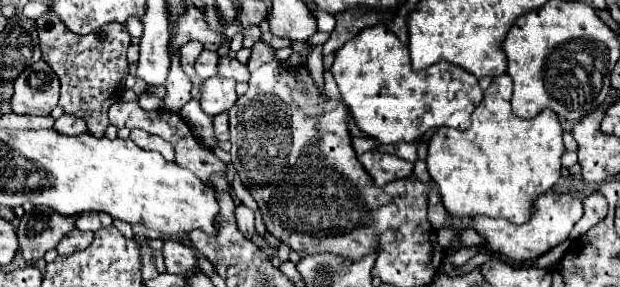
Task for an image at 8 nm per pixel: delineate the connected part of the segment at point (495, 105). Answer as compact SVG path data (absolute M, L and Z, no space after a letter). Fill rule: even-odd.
M507 73L495 77L481 105L473 111L467 131L441 127L433 133L427 167L449 215L503 217L521 225L533 215L535 199L561 179L561 155L565 147L559 117L551 111L541 111L537 119L517 119L511 111L511 91L513 81Z

